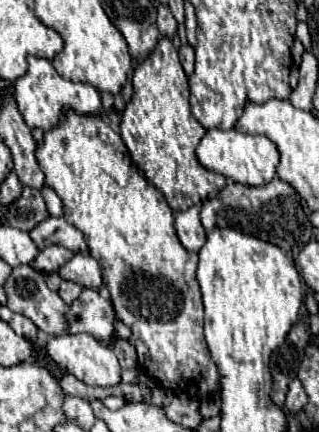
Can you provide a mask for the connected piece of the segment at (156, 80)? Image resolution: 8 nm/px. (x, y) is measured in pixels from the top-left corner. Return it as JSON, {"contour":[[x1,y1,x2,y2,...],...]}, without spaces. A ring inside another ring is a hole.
{"contour":[[159,37,155,49,135,67,133,97,121,117,121,139,125,141,133,163,163,191,173,211,199,205,225,187,225,177,205,169,195,155,203,135,203,125,197,123,189,111,189,85,177,49,171,39]]}

